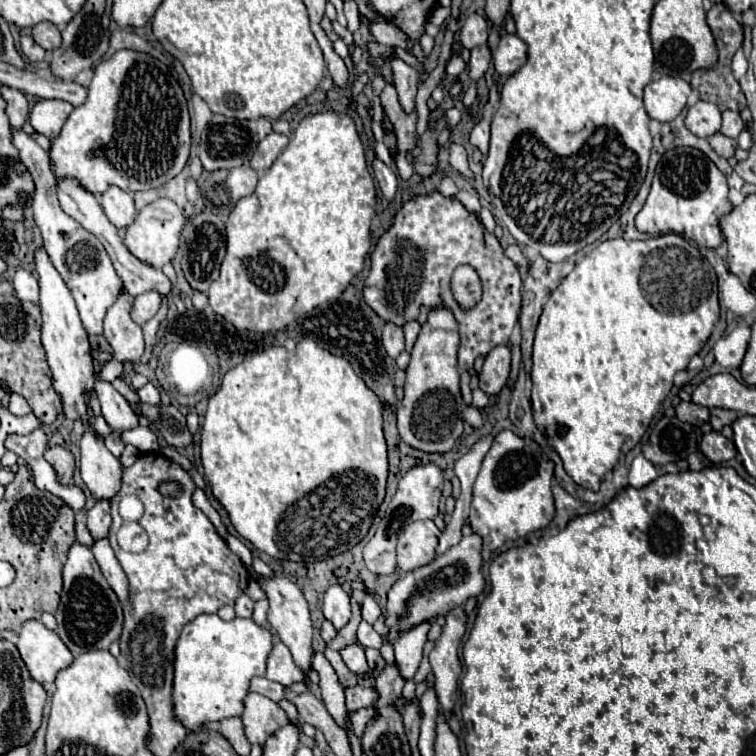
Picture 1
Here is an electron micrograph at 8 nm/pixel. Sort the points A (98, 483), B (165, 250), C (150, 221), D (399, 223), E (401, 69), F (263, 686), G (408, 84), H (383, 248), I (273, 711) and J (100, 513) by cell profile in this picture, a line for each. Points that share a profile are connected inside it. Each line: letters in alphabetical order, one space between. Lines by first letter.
A
B C
D H
E G
F
I
J

